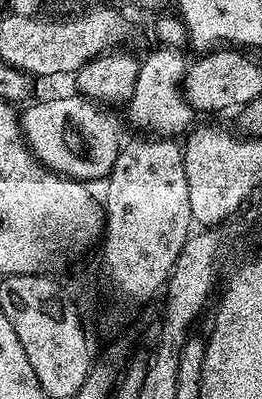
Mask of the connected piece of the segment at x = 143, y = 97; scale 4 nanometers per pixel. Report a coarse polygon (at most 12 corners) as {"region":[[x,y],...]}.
{"region":[[176,48],[142,56],[130,121],[164,138],[185,135],[195,111],[179,84]]}

